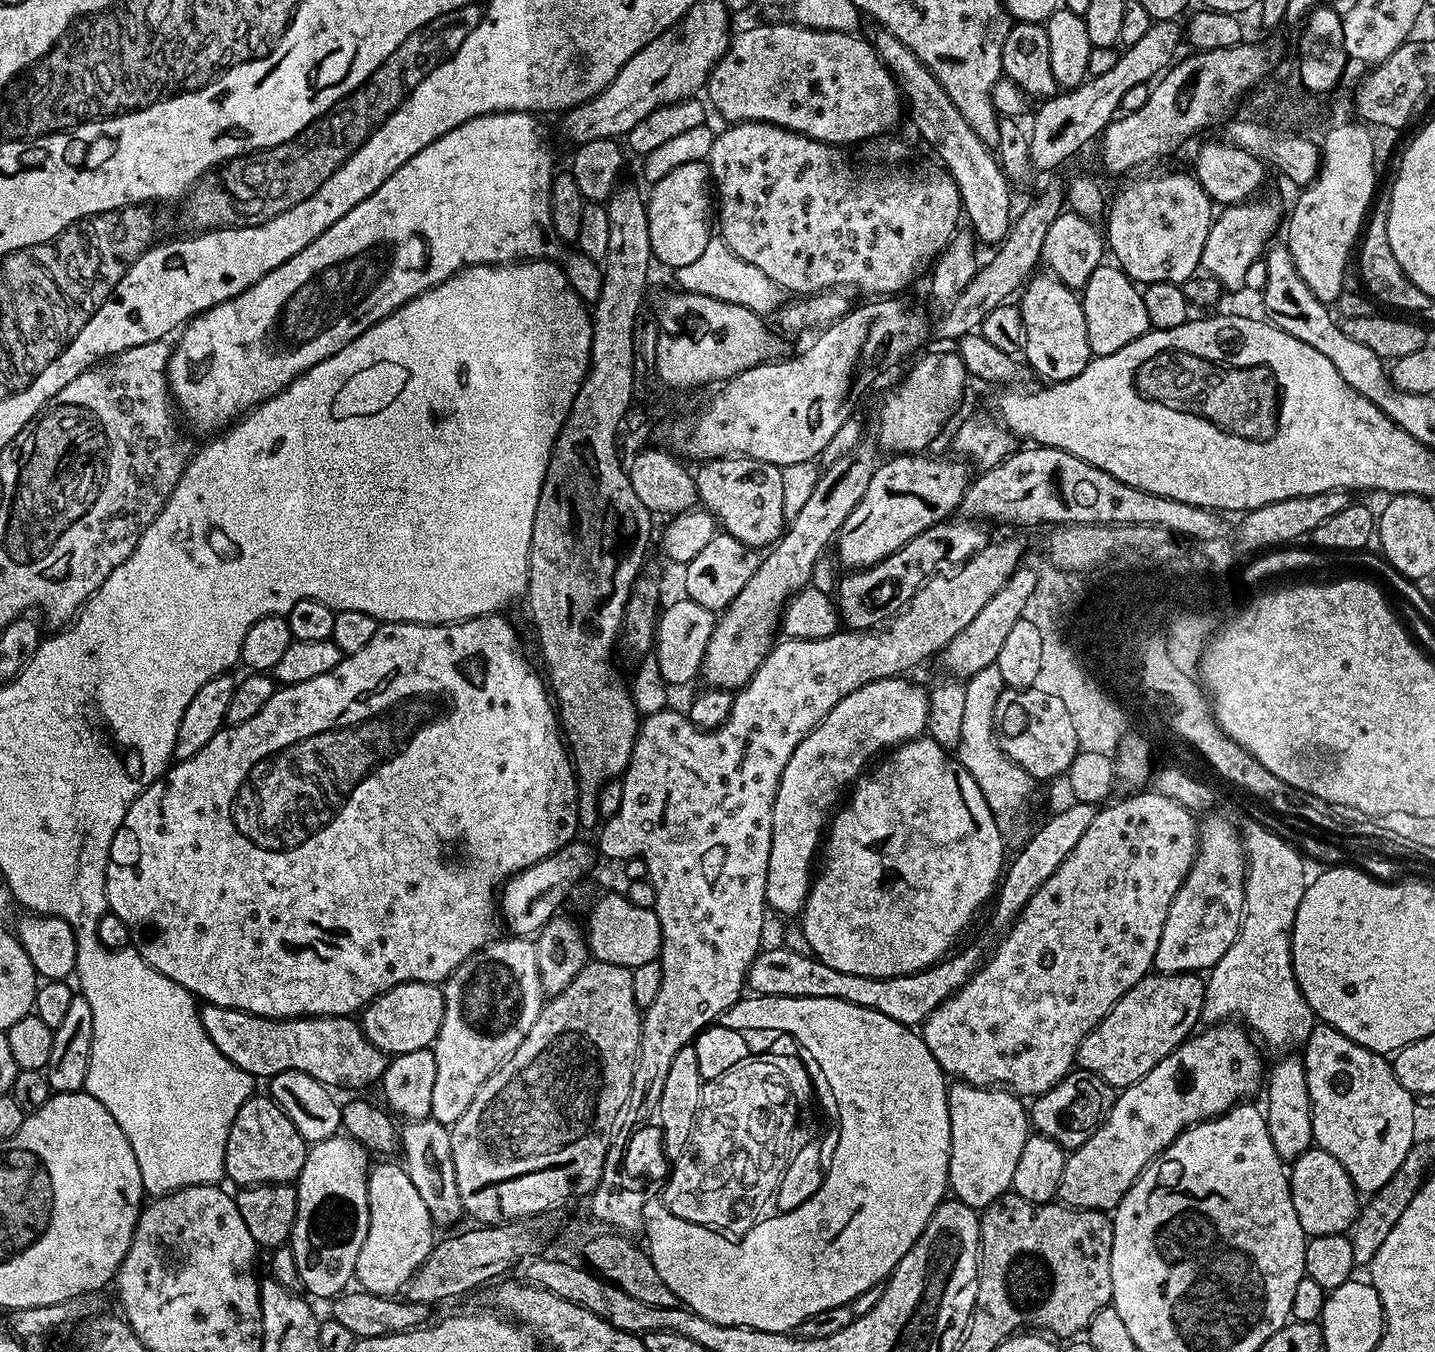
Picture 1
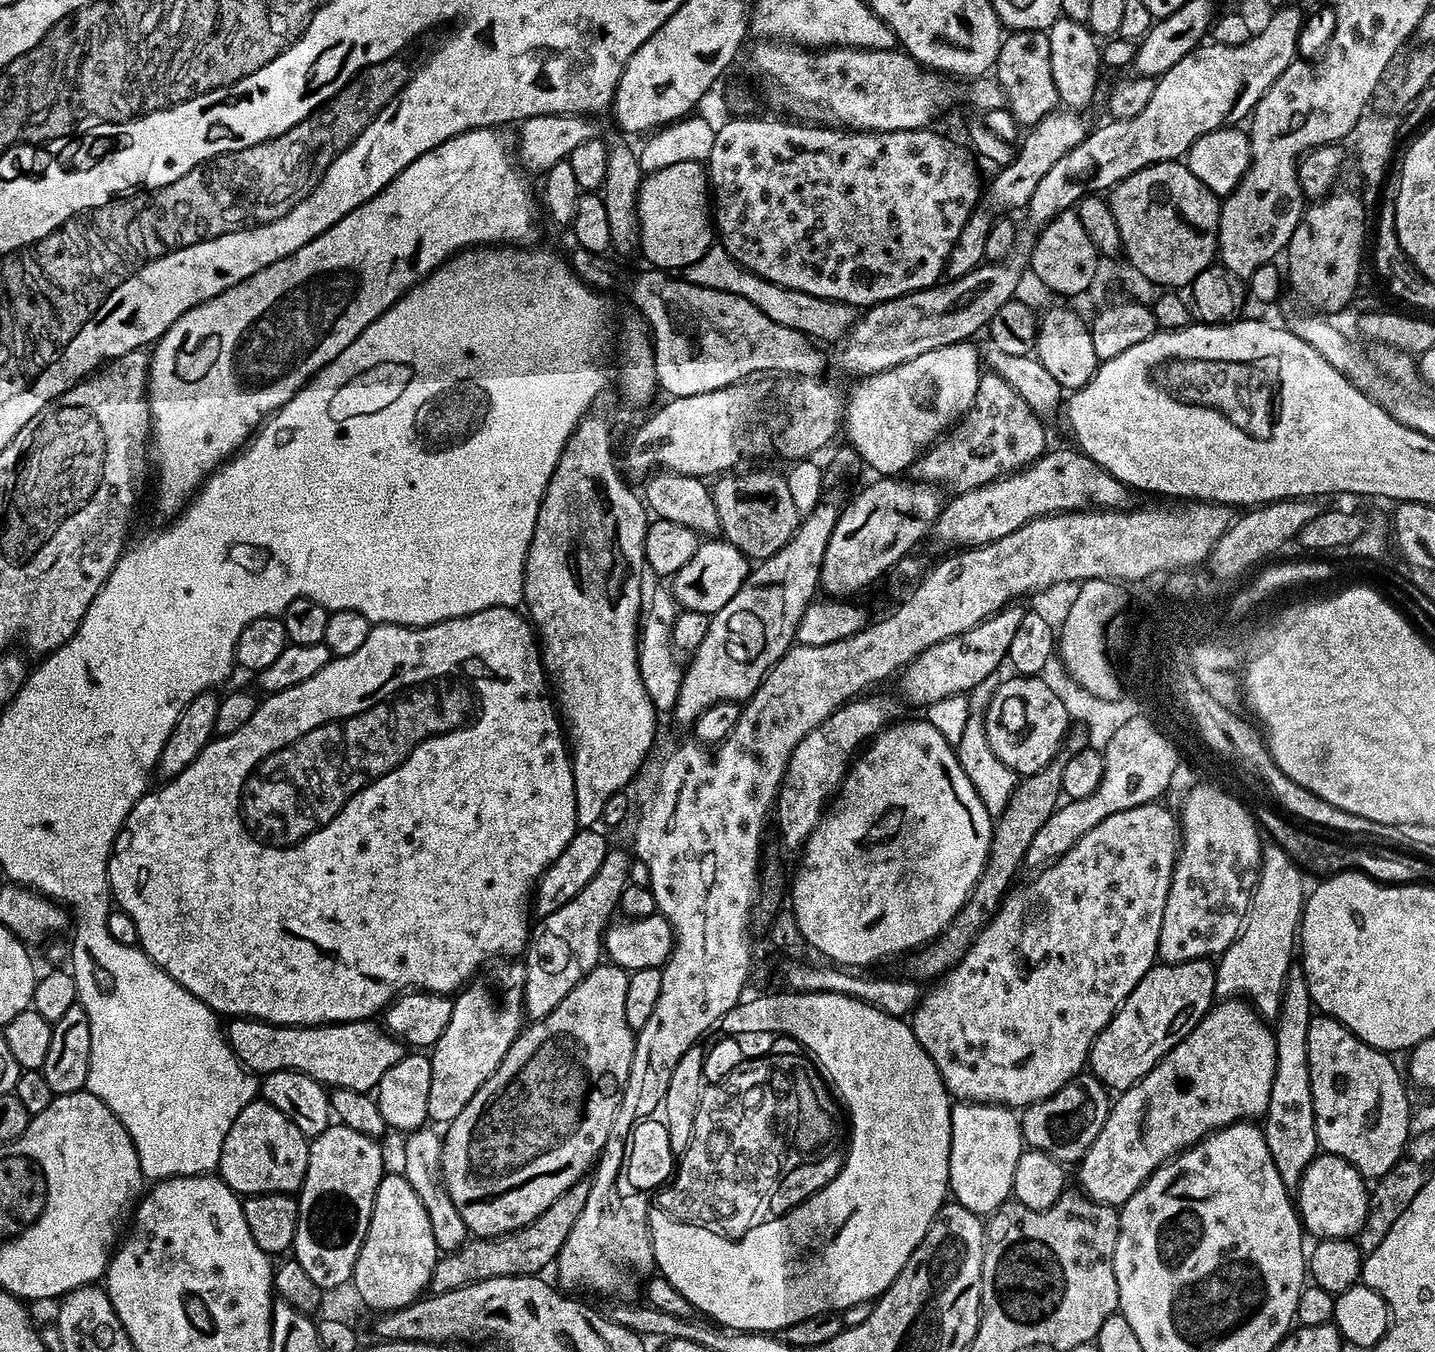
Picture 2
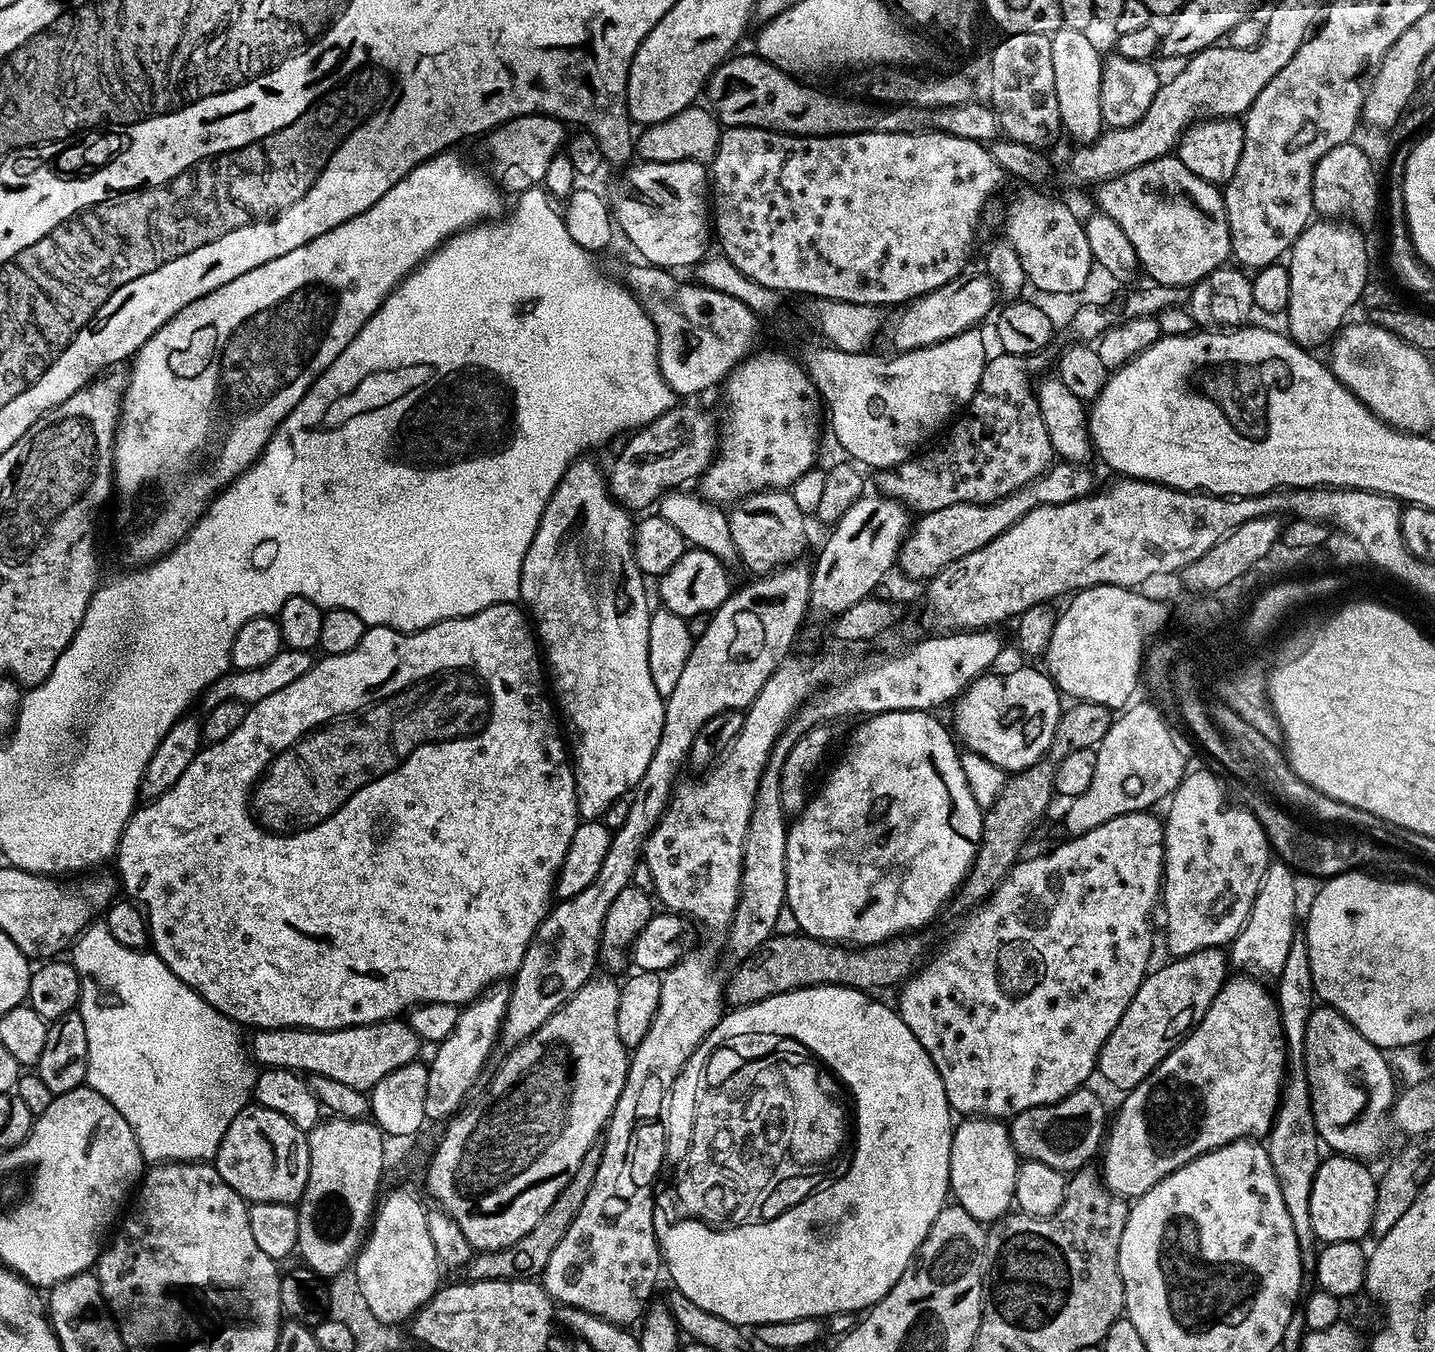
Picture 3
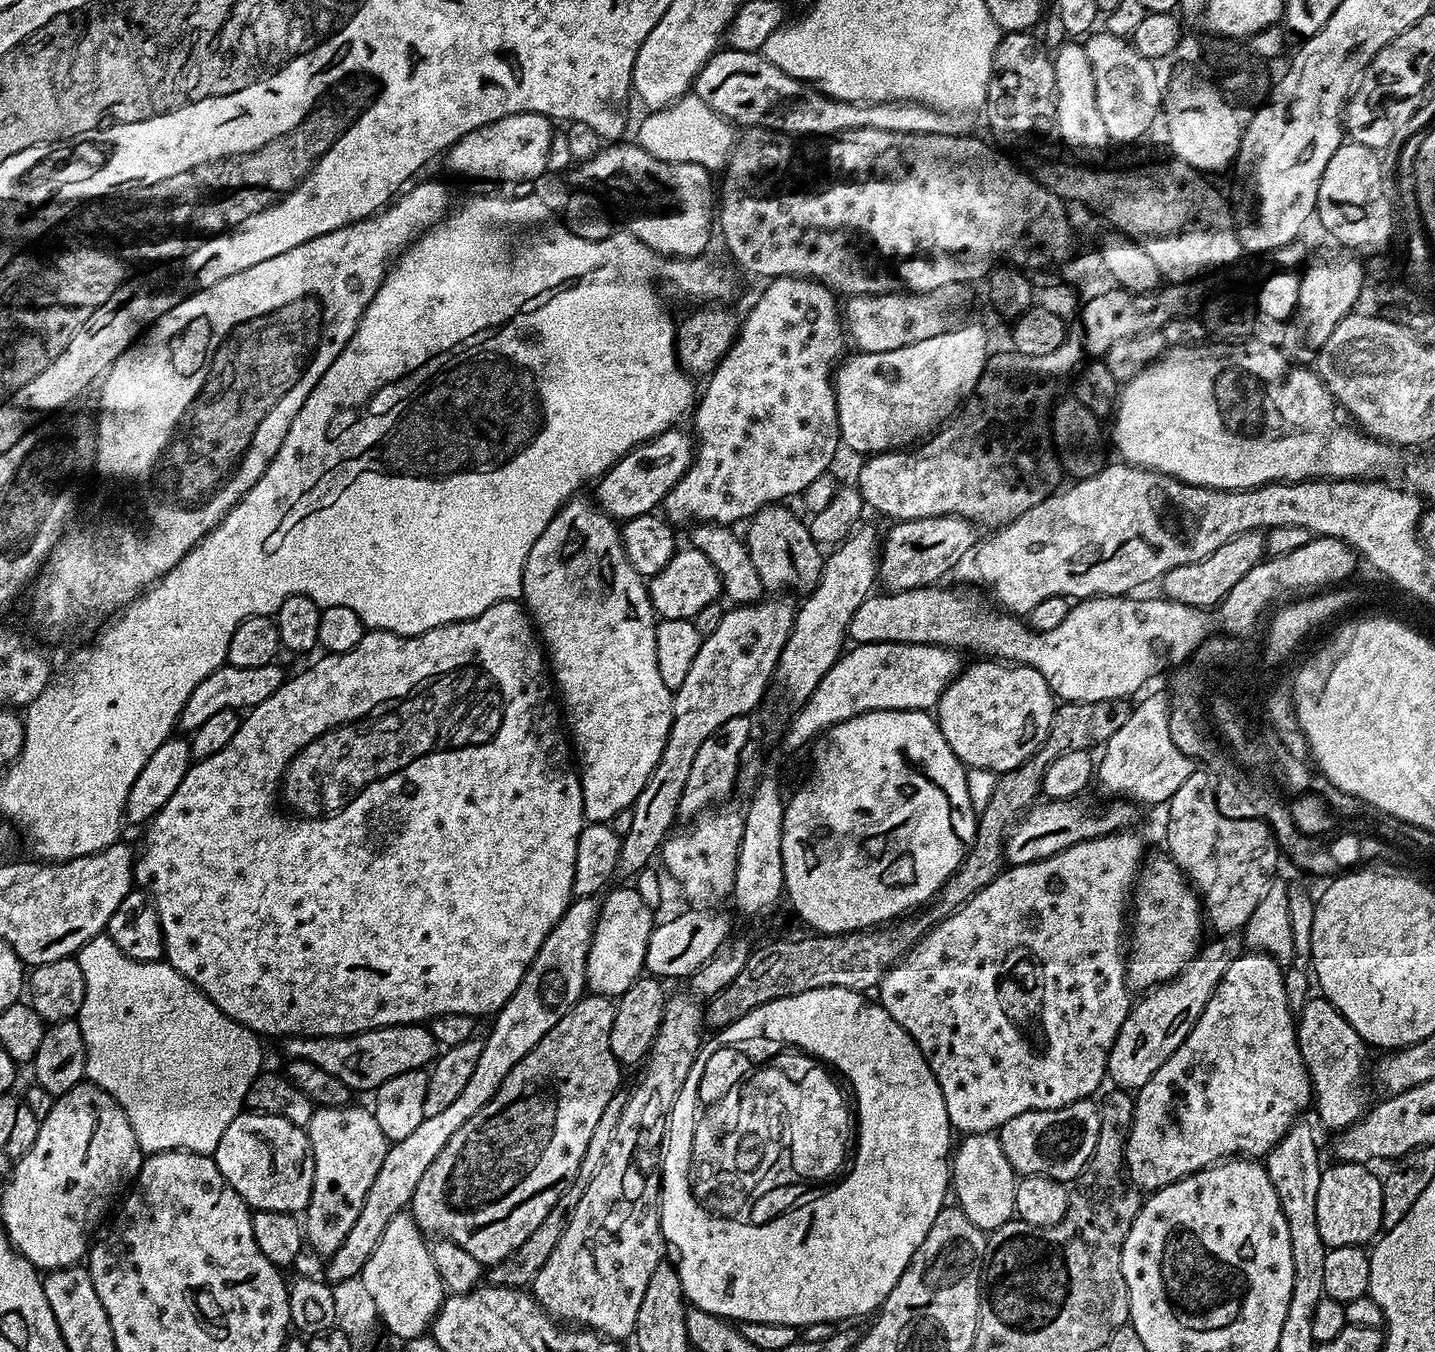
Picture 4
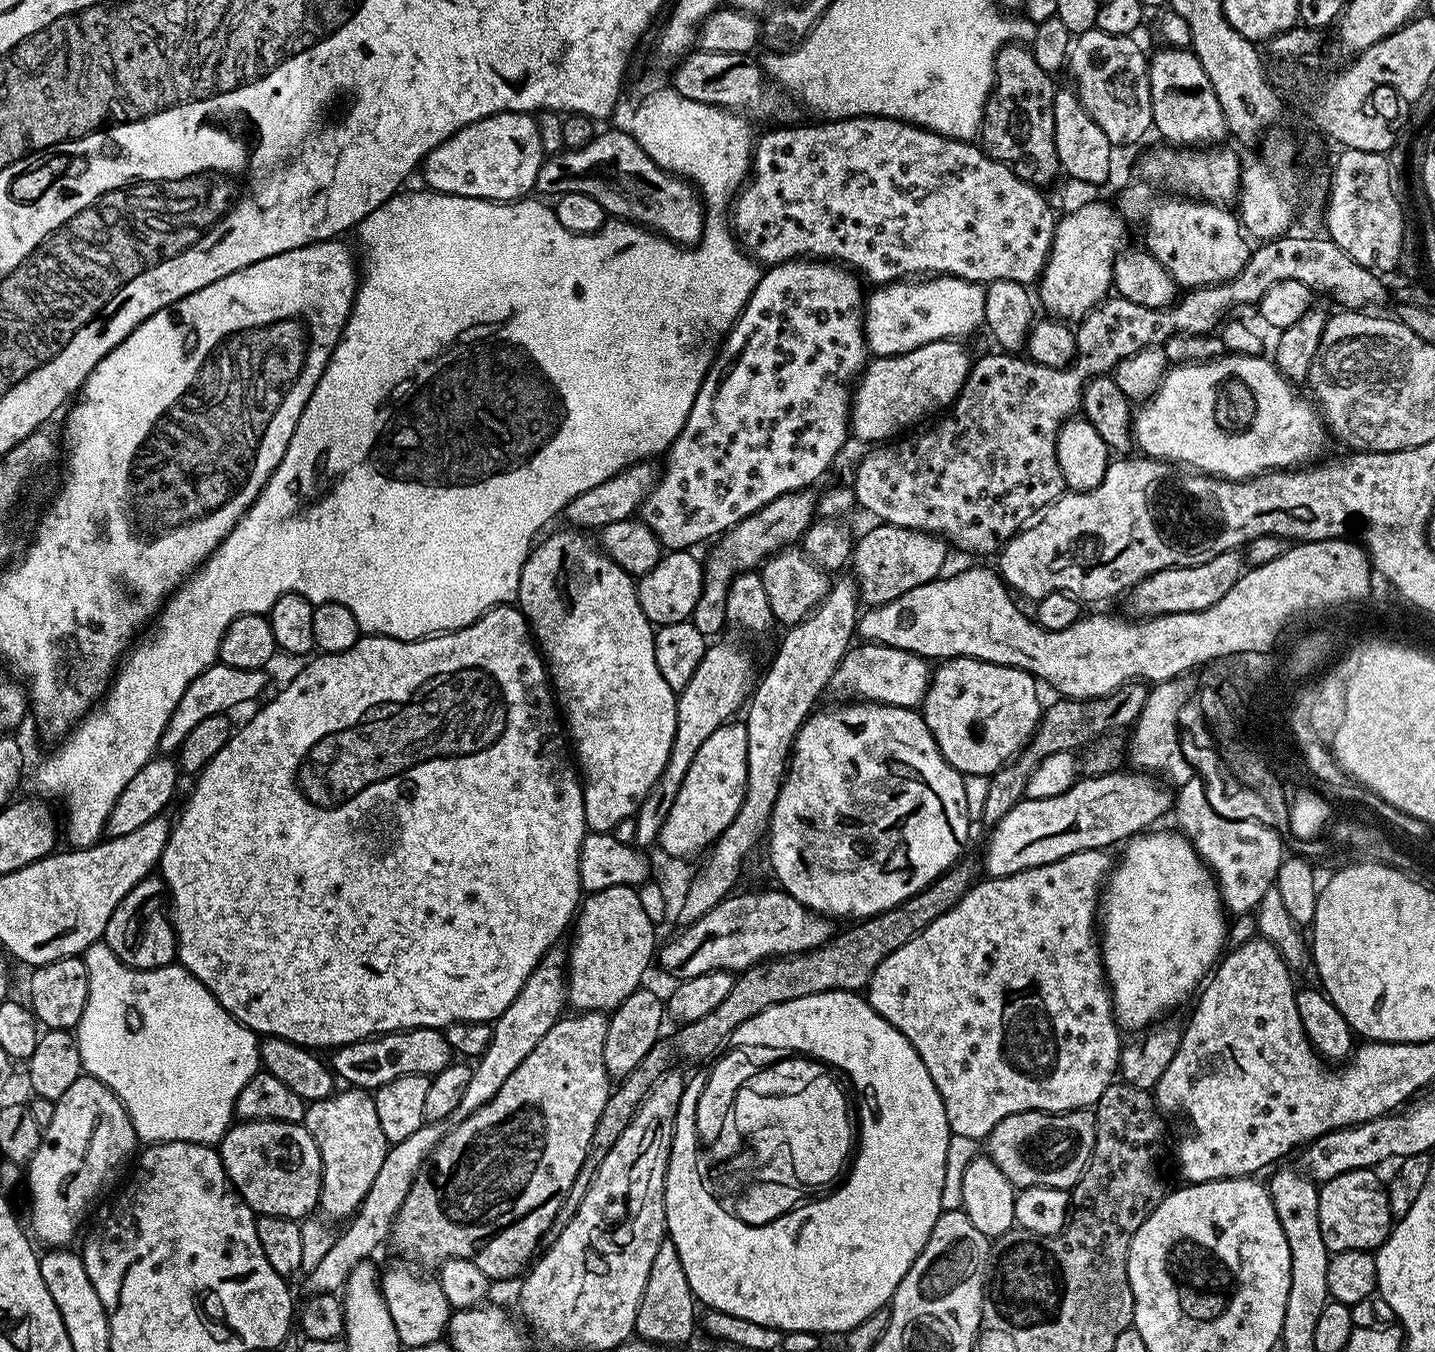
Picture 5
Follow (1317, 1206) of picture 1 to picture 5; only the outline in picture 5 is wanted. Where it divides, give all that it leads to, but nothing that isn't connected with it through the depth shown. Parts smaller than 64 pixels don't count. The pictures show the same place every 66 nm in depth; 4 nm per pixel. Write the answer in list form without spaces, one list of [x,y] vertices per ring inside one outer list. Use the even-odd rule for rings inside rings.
[[[1359,1168],[1319,1185],[1318,1219],[1329,1253],[1375,1250],[1392,1231],[1394,1217],[1388,1205],[1388,1190],[1385,1181],[1380,1181],[1376,1174],[1371,1168]]]

